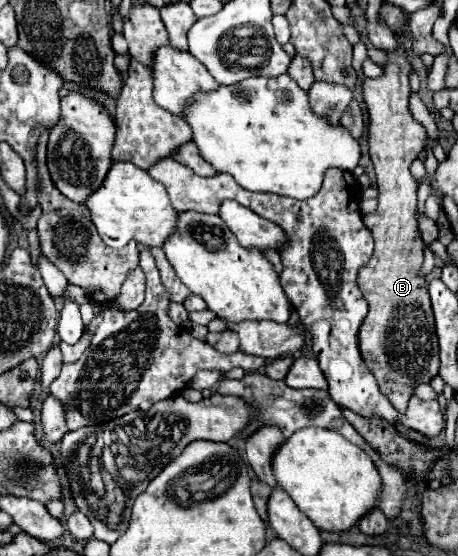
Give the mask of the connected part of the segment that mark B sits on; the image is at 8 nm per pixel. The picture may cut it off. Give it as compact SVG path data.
M397 48L395 54L389 54L389 62L383 66L385 74L381 78L365 80L363 82L363 98L369 112L369 154L375 166L377 174L377 190L379 190L379 206L373 214L369 214L363 222L371 230L375 240L375 250L371 260L359 270L359 288L369 302L369 314L361 324L359 330L359 346L361 354L365 358L365 364L375 374L377 384L381 392L389 398L389 402L397 408L397 412L405 412L407 402L413 394L413 388L421 382L429 382L439 372L439 346L435 336L435 322L427 292L427 280L419 274L423 266L423 240L417 228L417 182L409 172L411 162L417 158L417 154L425 148L425 128L413 120L409 112L409 72L411 64L401 50Z

